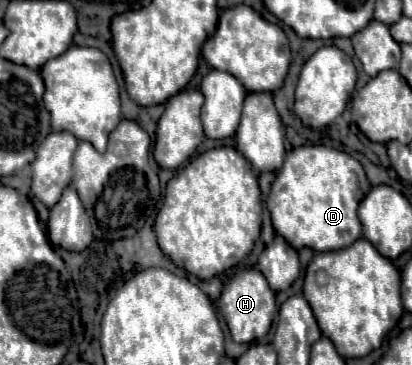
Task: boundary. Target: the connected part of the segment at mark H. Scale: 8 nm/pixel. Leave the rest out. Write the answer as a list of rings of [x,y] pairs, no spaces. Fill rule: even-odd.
[[[256,267],[246,269],[230,279],[230,283],[224,287],[220,301],[218,301],[218,311],[222,313],[230,335],[236,343],[252,343],[260,337],[264,337],[270,331],[274,313],[276,313],[276,299],[274,291],[268,287],[264,275]]]

